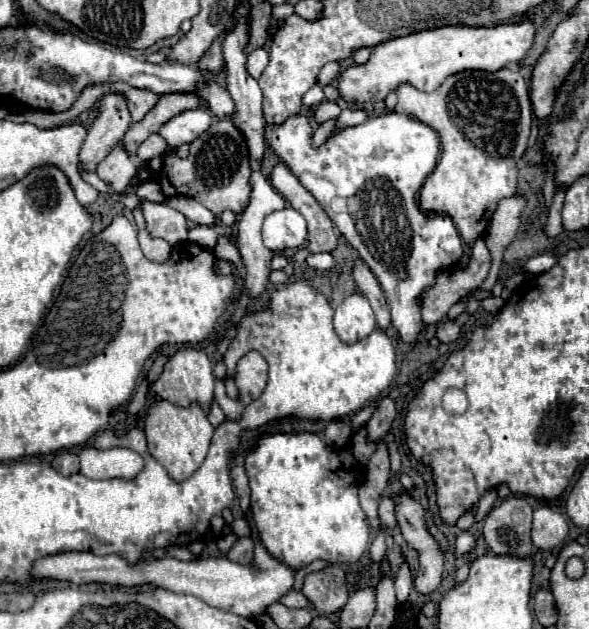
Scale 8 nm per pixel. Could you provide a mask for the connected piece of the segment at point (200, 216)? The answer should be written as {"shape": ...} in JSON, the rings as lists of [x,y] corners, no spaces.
{"shape":[[[173,196],[169,200],[169,206],[177,208],[181,214],[185,214],[185,218],[193,224],[215,226],[215,222],[217,222],[217,216],[211,210],[207,210],[205,206],[201,206],[197,200],[193,200],[189,196]]]}

